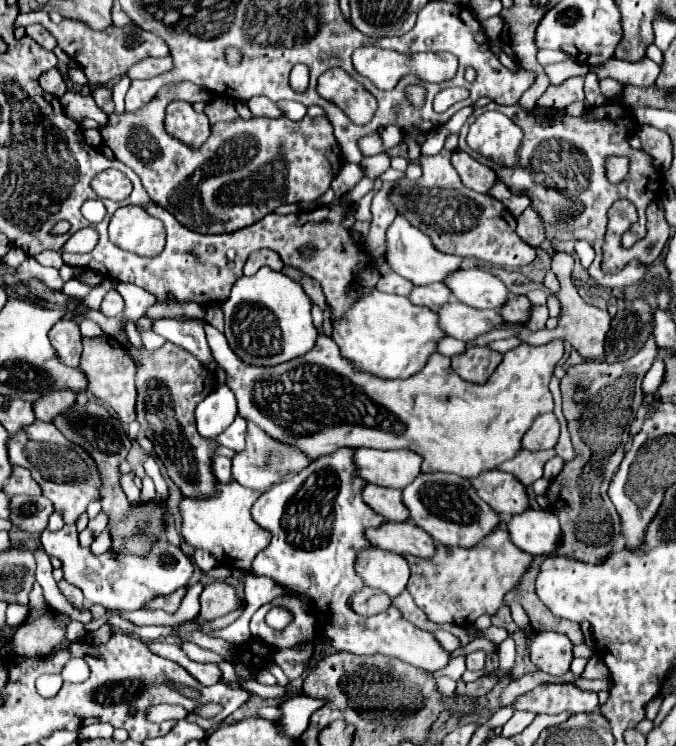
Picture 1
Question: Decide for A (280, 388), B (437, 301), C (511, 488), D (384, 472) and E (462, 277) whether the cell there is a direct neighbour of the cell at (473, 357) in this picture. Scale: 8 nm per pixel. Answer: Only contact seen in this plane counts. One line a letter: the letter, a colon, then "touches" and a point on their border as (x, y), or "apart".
A: touches (471, 381)
B: apart
C: apart
D: apart
E: apart

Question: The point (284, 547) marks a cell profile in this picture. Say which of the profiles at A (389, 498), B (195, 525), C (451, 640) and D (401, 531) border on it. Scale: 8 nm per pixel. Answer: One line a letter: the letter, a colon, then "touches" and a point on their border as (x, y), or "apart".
A: touches (371, 506)
B: touches (259, 526)
C: touches (439, 644)
D: touches (369, 529)

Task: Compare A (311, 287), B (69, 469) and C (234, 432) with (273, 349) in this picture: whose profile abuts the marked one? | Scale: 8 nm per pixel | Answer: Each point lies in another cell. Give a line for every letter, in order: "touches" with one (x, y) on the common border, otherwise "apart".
A: touches (300, 286)
B: apart
C: apart

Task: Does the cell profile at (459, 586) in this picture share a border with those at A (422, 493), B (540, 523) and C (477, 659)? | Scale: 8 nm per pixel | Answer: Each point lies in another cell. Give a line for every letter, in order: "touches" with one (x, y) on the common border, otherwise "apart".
A: touches (467, 548)
B: touches (518, 546)
C: apart

